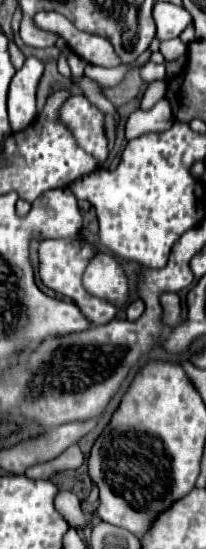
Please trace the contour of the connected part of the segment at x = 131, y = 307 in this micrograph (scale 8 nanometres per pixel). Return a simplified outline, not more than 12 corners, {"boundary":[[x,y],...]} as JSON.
{"boundary":[[141,299],[130,303],[126,308],[126,318],[137,320],[144,312]]}

